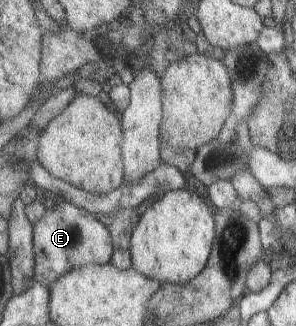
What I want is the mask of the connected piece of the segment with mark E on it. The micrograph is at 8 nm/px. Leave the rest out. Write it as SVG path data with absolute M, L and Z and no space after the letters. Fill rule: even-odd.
M58 199L55 208L47 211L36 224L36 280L52 287L55 280L75 268L113 263L117 250L113 232L96 213L74 202Z

